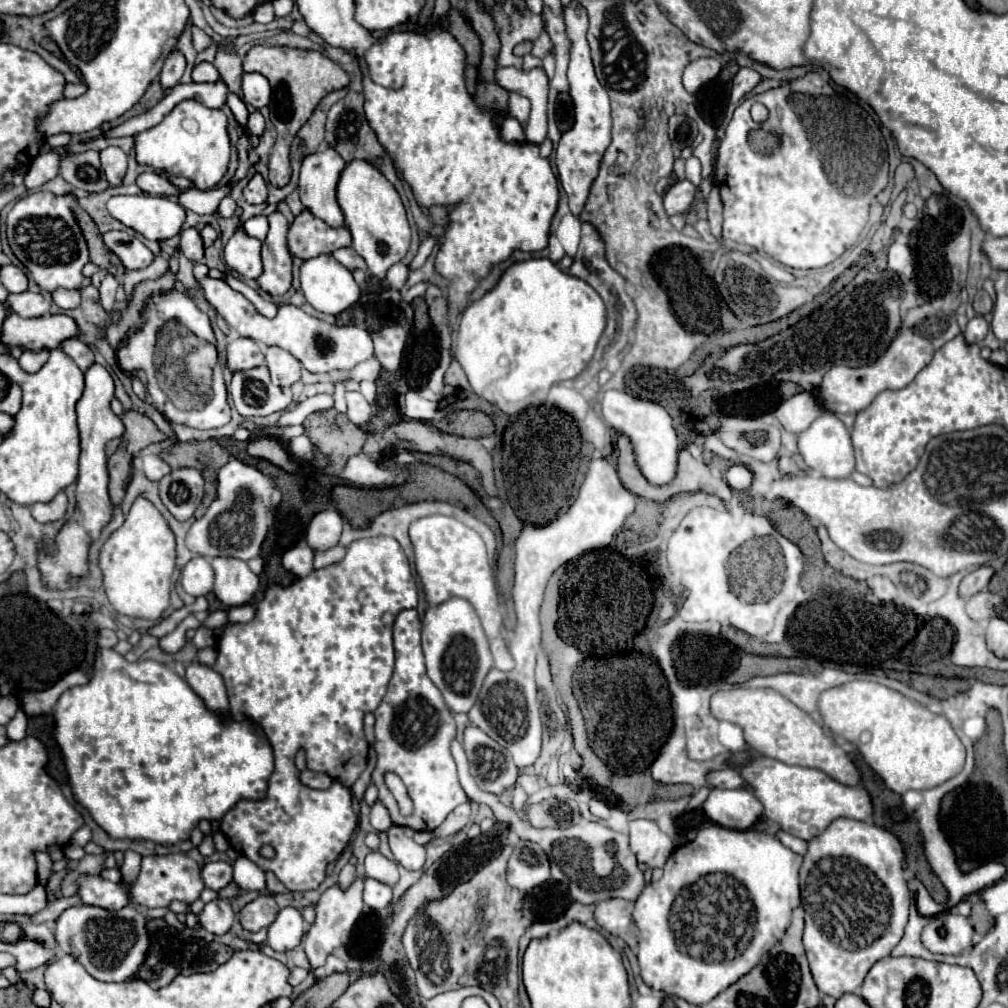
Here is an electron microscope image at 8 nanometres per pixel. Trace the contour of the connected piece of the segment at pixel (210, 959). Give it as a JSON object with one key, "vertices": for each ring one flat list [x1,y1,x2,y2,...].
{"vertices":[[151,919,149,921,149,933,151,933,151,949,149,949,147,961,145,961,139,977,143,981,147,981,153,989,161,989,161,987,169,985,173,981,173,977,179,973,191,975,191,973,213,971,233,955,233,949,229,949,227,945,221,945,215,941,207,943,207,941,197,939,189,933,179,933,173,927,169,927,163,919]]}

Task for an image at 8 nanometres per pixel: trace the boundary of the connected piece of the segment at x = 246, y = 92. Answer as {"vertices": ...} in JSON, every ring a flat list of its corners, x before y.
{"vertices":[[243,73,243,101,253,109,261,109,271,99,269,81,261,73]]}

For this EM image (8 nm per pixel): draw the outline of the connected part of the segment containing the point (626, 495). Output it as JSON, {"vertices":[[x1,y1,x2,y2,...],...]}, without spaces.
{"vertices":[[593,459,589,465,589,473,581,485,578,497,575,503,571,505,571,509,561,515,559,519,543,525,543,527,533,527,533,525,525,525,517,543,515,543,515,583,513,583,513,603,515,603,515,613,517,613,517,627,515,627,515,635,509,641,509,651,515,659,515,669,509,673,491,669,491,673,485,677,483,689,479,693,477,703,473,705,473,709,467,713,471,725,483,729,491,739,499,741,499,745,503,745,515,765,519,769,529,767,535,763,535,759,541,753,541,733,543,733,543,725,541,725,541,713,539,713,539,699,537,699,537,687,535,687,535,657,541,649,541,625,539,625,539,607,543,601,543,591,545,585,549,581,549,577,567,561,593,551,593,549,603,549,607,545,611,545,615,541,615,537,623,531,623,523,625,519,635,511,635,495,625,489,617,477,615,483,615,469,607,459]]}

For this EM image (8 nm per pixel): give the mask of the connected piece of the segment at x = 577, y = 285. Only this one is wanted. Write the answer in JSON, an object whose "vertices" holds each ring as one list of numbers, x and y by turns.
{"vertices":[[529,259,511,265,493,291,467,307,459,323,455,357,463,367,473,393,491,405,497,405,505,415,515,415,531,405,543,405,555,383,583,373,605,325,607,307,589,283,563,273,549,259]]}

